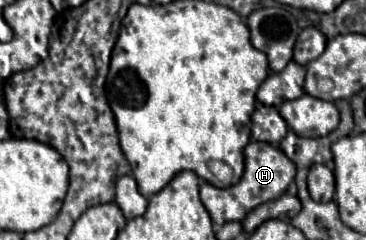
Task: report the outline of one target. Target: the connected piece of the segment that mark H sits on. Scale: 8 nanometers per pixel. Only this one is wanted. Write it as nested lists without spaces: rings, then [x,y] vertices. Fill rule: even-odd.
[[[250,142],[244,148],[244,174],[240,178],[238,184],[230,186],[230,188],[216,188],[208,182],[202,182],[200,186],[200,200],[204,204],[204,208],[208,210],[212,222],[216,224],[226,224],[226,222],[236,222],[236,220],[244,220],[244,216],[256,208],[262,202],[274,200],[280,194],[284,194],[290,186],[290,182],[294,180],[296,174],[296,166],[294,162],[280,152],[276,146],[268,144],[268,142]]]

